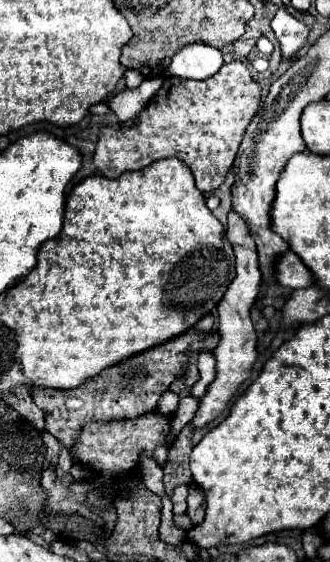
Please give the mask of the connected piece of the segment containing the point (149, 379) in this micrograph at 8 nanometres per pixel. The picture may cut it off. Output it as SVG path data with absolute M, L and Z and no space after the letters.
M190 328L188 332L170 338L154 348L148 348L132 358L126 358L106 370L102 370L98 376L88 378L84 384L70 388L70 390L48 390L48 388L32 388L28 386L28 392L32 392L32 400L36 400L36 406L44 410L46 414L46 432L50 432L54 438L58 438L66 450L72 450L74 440L80 436L84 424L96 420L96 422L116 422L116 420L132 420L136 416L142 416L146 412L152 412L160 400L160 396L170 388L172 382L178 378L184 378L188 372L190 356L196 352L212 352L218 344L216 332L200 332L196 328Z

